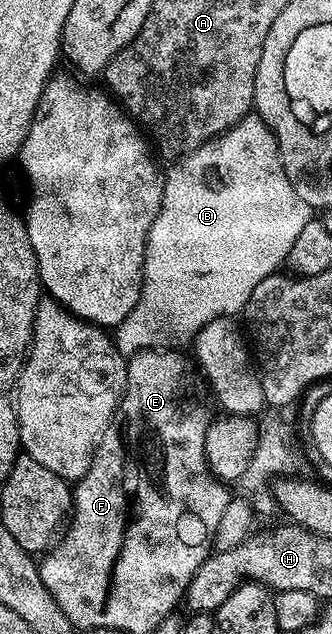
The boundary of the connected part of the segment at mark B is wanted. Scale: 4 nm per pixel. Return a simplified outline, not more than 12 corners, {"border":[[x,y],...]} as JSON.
{"border":[[258,116],[164,174],[125,356],[287,263],[312,207]]}

